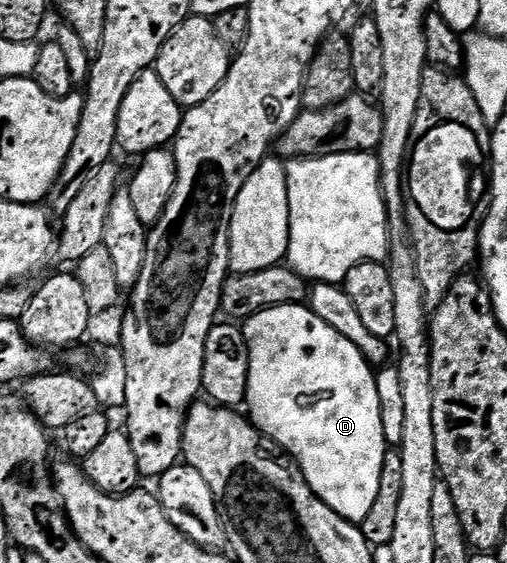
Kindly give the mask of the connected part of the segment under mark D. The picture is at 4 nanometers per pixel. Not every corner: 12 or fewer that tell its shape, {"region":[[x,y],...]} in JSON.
{"region":[[305,303],[260,310],[244,408],[340,518],[388,451],[375,369]]}

